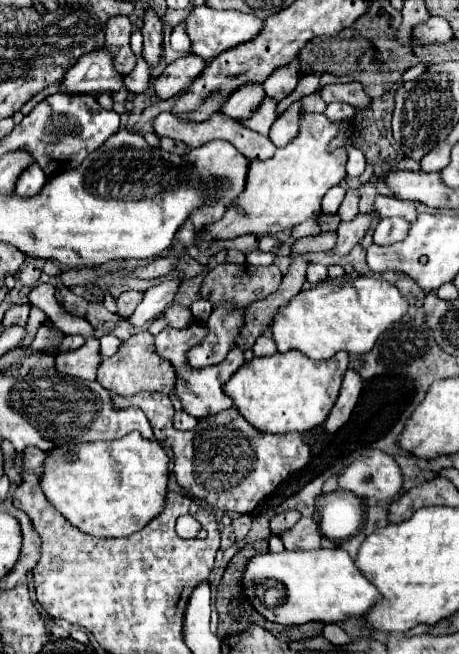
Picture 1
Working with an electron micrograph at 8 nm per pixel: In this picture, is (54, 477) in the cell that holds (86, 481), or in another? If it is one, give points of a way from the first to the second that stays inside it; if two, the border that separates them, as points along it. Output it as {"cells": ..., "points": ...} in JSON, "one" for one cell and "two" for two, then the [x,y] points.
{"cells":"one","points":[[70,482]]}

